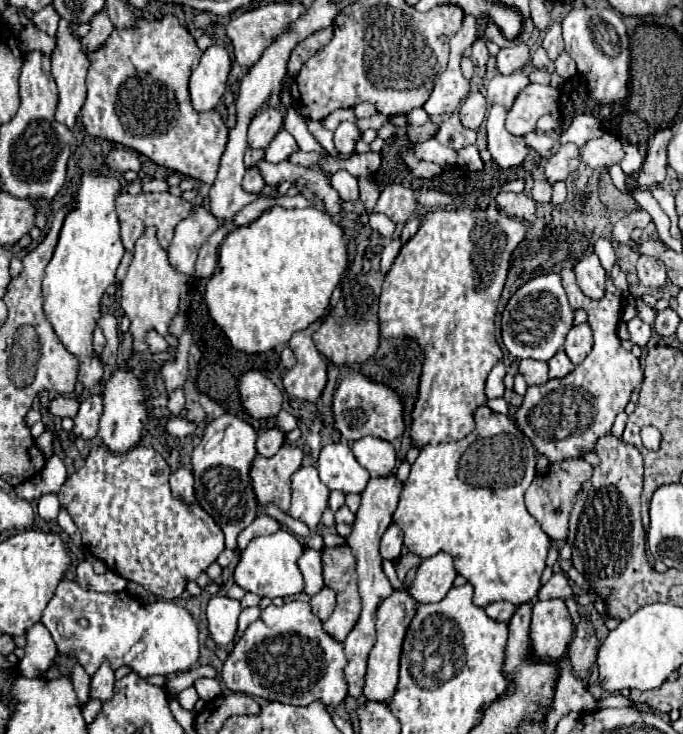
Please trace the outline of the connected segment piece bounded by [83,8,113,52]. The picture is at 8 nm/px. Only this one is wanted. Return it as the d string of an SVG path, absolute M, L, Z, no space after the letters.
M105 8L99 10L93 20L91 20L91 30L89 34L83 38L83 44L87 44L87 52L99 48L99 44L103 44L103 40L107 40L107 36L111 34L113 30L113 22L109 20Z

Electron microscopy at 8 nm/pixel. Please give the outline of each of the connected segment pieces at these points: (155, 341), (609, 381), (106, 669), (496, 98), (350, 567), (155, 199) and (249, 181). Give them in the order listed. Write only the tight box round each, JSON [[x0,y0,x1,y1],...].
[[145,330,169,354],[515,268,643,464],[91,660,115,700],[487,70,529,110],[323,544,361,642],[115,190,193,250],[243,168,265,194]]

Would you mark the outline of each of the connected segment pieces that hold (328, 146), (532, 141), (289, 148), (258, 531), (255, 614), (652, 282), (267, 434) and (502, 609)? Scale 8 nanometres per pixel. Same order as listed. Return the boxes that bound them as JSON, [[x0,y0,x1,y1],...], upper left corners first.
[[307,120,338,155],[525,131,553,157],[265,128,299,162],[237,514,281,550],[237,606,261,636],[637,254,667,288],[257,428,285,456],[485,602,515,622]]

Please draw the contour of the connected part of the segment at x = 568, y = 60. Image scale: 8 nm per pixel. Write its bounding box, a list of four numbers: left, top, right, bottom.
[555,52,575,78]

